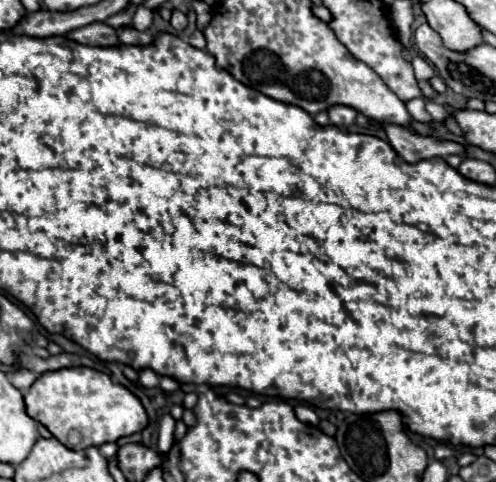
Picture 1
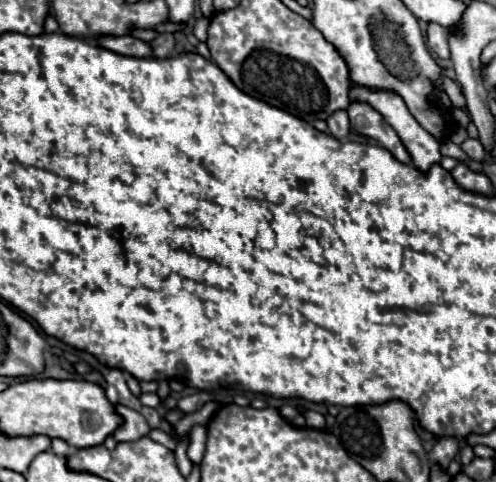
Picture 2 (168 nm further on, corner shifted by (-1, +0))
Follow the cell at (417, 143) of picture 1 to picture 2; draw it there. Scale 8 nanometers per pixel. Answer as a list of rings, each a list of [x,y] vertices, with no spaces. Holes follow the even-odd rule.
[[[351,103],[347,113],[351,119],[351,127],[355,127],[361,135],[367,135],[367,137],[381,141],[381,145],[387,151],[391,151],[397,161],[401,161],[401,163],[413,161],[409,157],[409,151],[405,149],[405,145],[397,137],[395,129],[377,111],[373,111],[373,107],[369,107],[365,103]]]

